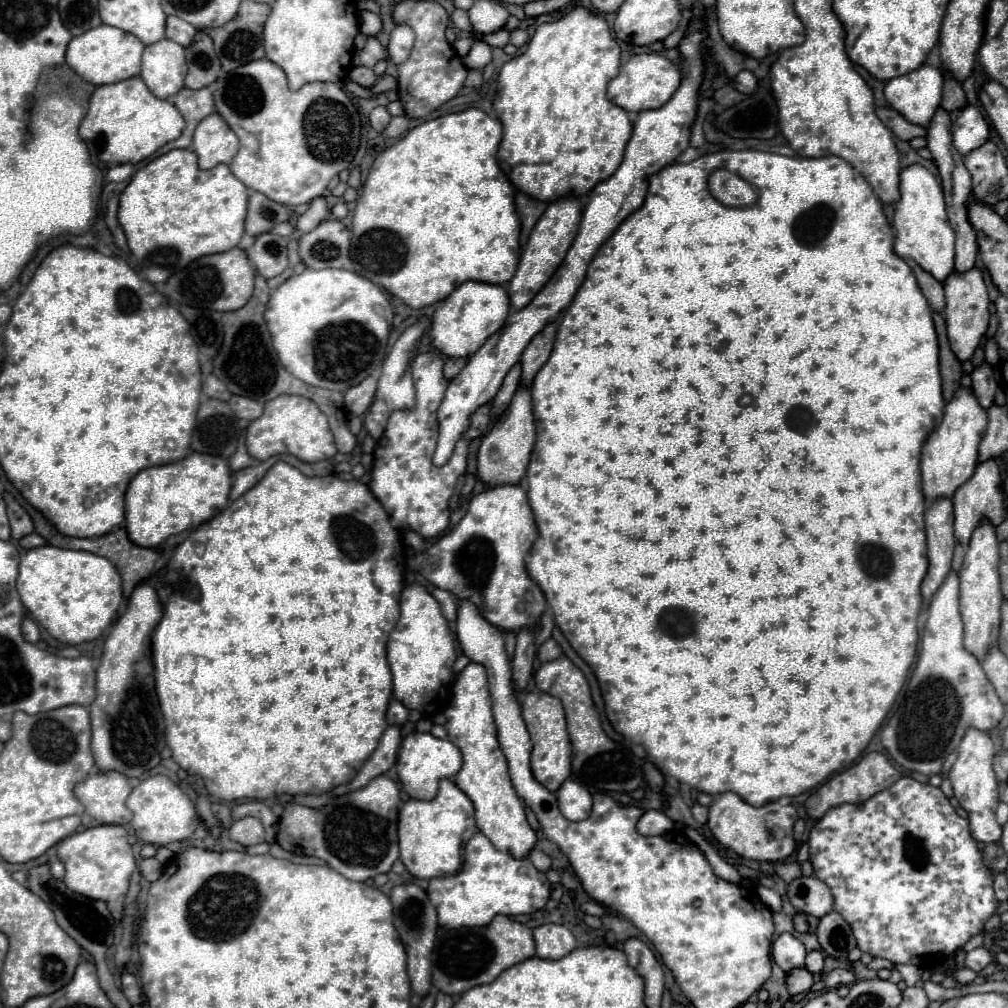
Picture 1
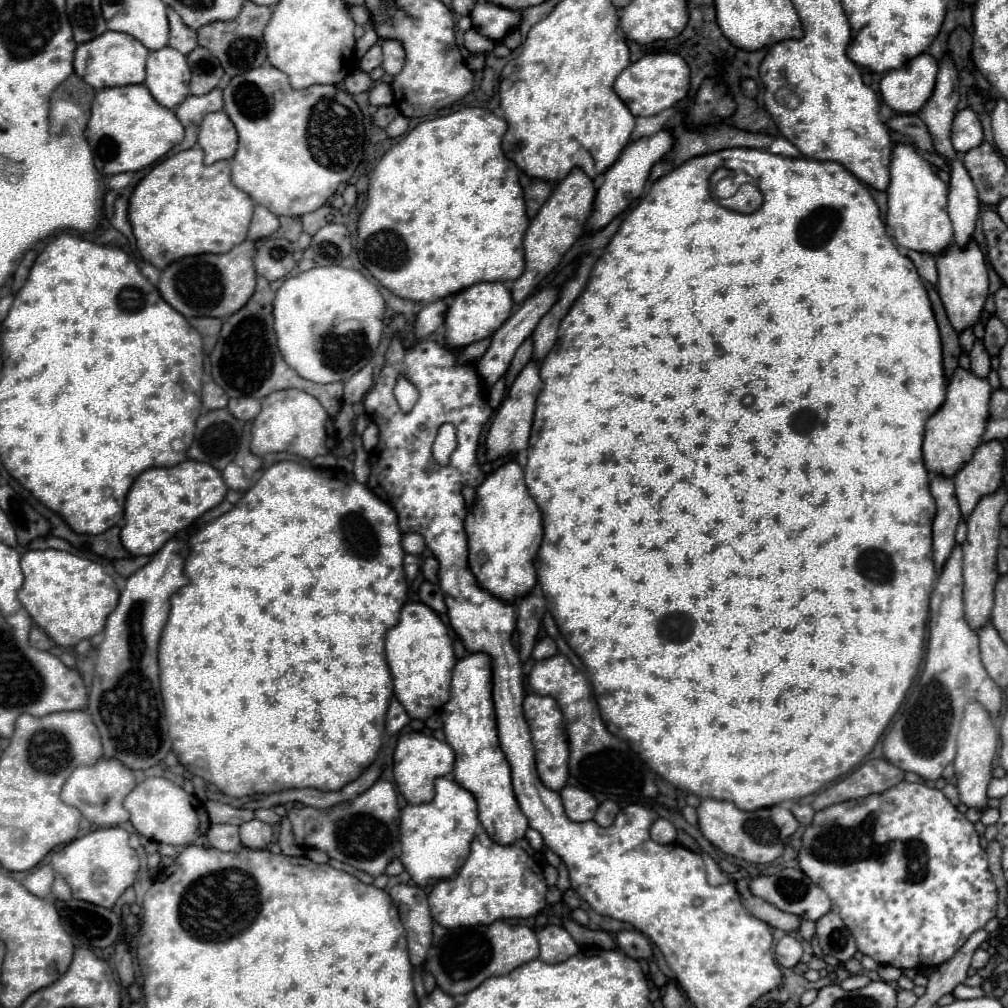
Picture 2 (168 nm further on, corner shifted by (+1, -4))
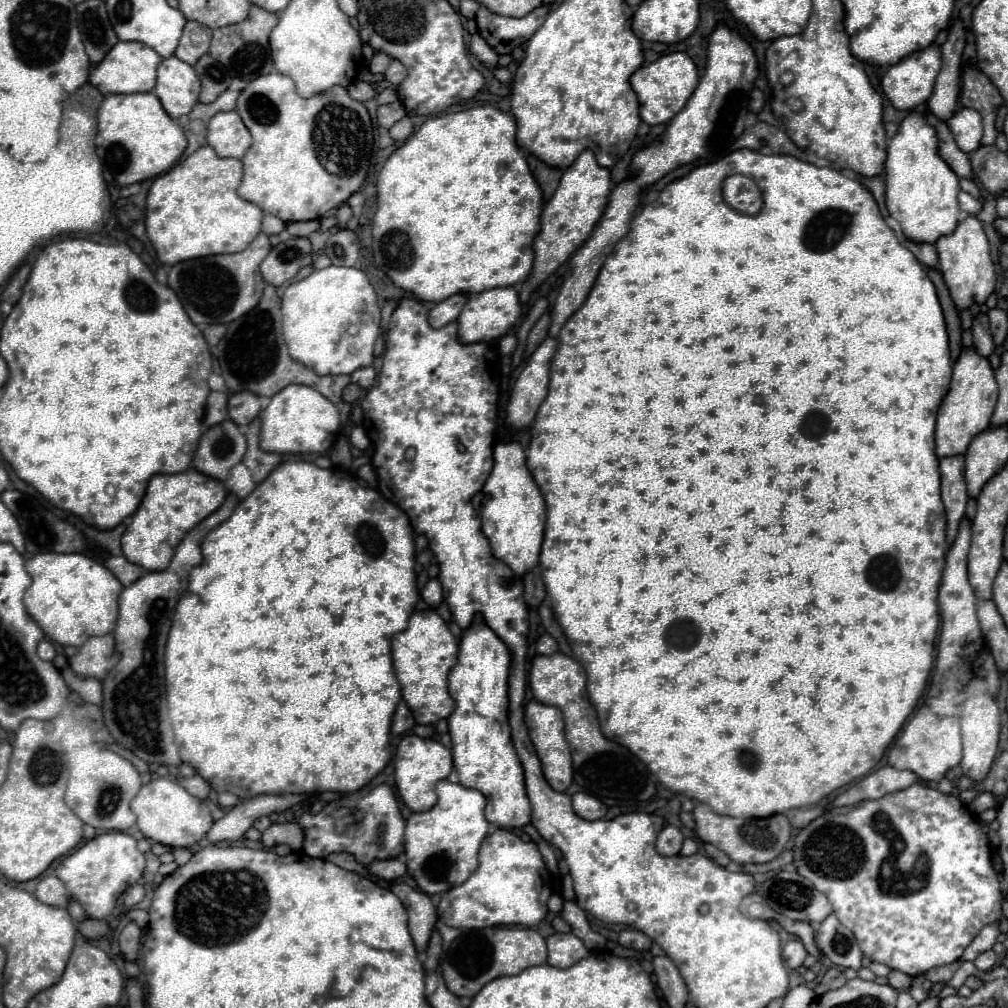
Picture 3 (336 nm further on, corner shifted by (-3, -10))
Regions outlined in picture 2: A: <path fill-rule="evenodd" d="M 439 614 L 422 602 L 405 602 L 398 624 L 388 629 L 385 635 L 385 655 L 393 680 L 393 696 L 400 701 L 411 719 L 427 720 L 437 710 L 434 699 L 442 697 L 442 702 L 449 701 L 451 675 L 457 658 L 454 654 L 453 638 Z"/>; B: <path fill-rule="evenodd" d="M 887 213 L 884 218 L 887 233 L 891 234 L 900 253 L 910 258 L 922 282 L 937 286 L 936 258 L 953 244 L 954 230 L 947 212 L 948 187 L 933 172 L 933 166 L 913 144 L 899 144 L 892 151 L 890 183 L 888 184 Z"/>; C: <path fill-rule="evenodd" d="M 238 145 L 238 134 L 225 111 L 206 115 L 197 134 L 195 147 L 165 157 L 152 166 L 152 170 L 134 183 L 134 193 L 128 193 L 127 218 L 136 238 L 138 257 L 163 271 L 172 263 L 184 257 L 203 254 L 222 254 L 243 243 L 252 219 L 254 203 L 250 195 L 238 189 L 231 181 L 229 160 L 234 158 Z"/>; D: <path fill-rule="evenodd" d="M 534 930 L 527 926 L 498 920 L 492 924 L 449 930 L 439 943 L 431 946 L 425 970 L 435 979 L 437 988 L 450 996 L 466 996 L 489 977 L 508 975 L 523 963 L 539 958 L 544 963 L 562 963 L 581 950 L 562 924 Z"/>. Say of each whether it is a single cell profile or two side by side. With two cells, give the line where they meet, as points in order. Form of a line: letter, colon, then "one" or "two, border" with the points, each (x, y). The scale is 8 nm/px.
A: one
B: two, border (899, 248), (905, 247), (925, 251), (934, 256)
C: two, border (196, 145), (201, 148), (202, 160), (206, 164), (228, 160)
D: two, border (536, 930), (538, 944), (539, 957)

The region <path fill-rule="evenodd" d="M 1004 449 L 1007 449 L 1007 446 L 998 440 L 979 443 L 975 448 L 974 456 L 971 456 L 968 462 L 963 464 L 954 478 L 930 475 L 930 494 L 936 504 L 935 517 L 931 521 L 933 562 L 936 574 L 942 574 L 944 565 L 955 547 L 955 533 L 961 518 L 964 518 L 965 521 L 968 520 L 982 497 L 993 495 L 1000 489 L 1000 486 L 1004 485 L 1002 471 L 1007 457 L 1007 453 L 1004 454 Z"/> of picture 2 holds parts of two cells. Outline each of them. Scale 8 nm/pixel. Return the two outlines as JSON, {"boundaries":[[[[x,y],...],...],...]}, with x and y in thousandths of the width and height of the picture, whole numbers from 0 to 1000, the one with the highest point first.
{"boundaries":[[[[990,437],[971,439],[966,452],[946,472],[947,491],[957,517],[974,493],[985,491],[996,481],[994,467],[999,453],[996,445],[999,442]]],[[[923,471],[923,490],[928,496],[929,509],[924,517],[926,558],[929,569],[935,565],[947,543],[947,529],[953,508],[947,491],[945,474]]]]}

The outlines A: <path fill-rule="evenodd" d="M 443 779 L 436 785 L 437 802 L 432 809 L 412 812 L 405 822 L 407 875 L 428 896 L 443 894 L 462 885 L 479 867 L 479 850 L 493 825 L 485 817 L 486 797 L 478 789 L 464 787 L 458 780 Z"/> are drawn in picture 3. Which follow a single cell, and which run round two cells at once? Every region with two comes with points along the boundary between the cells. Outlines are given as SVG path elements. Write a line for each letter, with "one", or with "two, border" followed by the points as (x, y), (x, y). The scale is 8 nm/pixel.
A: one

